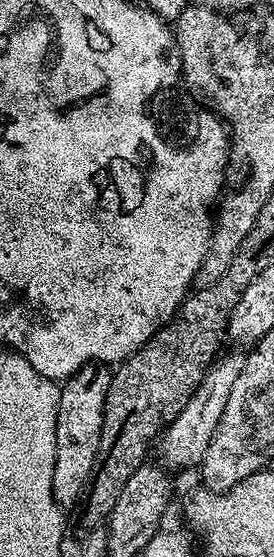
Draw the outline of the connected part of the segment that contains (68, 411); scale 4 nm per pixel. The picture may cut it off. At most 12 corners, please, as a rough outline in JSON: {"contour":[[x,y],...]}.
{"contour":[[82,366],[62,383],[53,496],[79,501],[97,456],[110,377]]}

